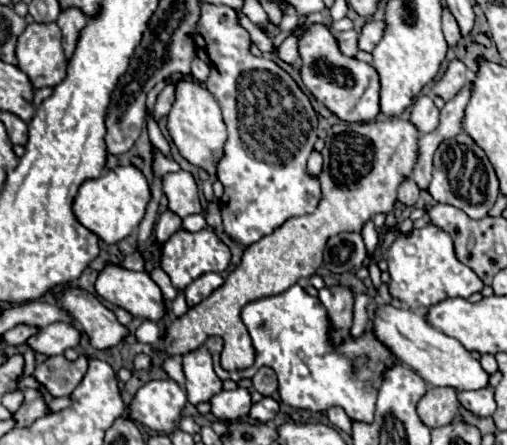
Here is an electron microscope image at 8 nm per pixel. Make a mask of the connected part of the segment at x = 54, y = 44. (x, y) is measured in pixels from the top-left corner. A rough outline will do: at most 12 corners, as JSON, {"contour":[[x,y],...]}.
{"contour":[[28,24],[16,44],[32,88],[58,84],[66,56],[56,24]]}

